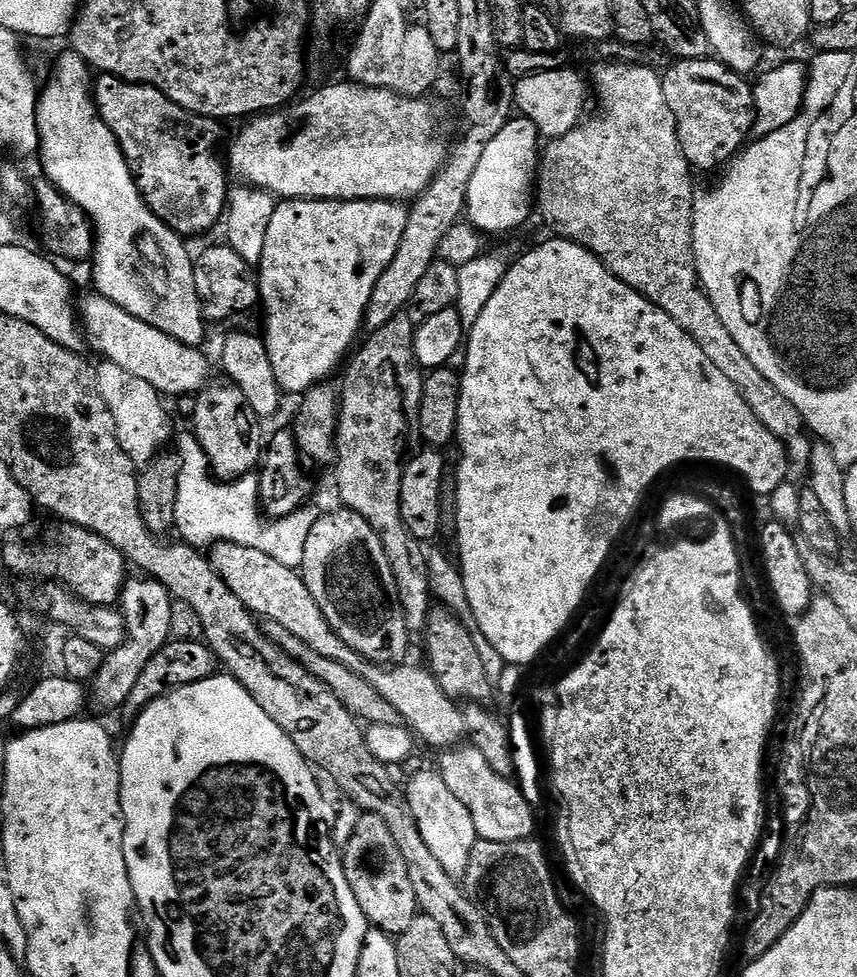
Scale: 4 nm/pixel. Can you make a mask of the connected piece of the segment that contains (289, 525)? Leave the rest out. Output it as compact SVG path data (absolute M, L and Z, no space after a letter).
M197 458L193 464L185 463L180 473L175 531L180 532L179 539L183 543L190 544L197 550L204 550L221 542L238 544L247 549L260 550L282 566L299 569L304 562L306 542L319 520L319 510L308 504L286 518L264 521L261 511L256 510L253 516L247 512L248 504L256 509L261 507L260 477L257 473L248 473L240 480L225 482L212 475L207 460Z

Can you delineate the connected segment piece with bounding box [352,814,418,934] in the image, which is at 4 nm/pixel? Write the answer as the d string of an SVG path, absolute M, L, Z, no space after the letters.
M364 814L360 817L360 825L356 827L356 833L359 836L368 836L370 850L378 856L380 870L384 870L380 876L370 878L370 882L360 880L352 887L354 896L358 898L358 904L362 906L362 912L366 914L368 923L373 929L389 934L407 934L418 915L416 895L414 886L410 886L408 867L394 842L391 830L384 825L384 819L380 816Z

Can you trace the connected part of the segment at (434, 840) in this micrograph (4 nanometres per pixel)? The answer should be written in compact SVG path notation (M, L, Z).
M439 771L420 772L411 777L406 784L406 799L414 818L418 822L418 830L422 834L426 846L430 846L434 858L442 862L449 874L457 878L468 868L468 859L472 851L478 845L474 818L458 798L454 798L454 790L446 786L446 782L440 777Z

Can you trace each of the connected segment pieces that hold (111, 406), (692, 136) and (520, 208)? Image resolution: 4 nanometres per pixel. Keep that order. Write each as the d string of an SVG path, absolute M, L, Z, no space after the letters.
M100 362L95 365L95 370L100 383L100 393L116 423L116 433L122 450L126 450L131 460L137 462L155 460L165 447L164 440L172 436L172 420L164 409L165 401L161 393L157 392L154 386L150 386L150 382L134 378L130 370L117 364Z
M715 58L676 60L673 65L668 73L663 73L662 79L666 106L674 114L682 154L693 169L700 171L701 168L704 172L711 168L723 169L753 135L756 126L753 85L747 84L741 73L731 72Z
M521 116L508 120L506 126L486 146L470 178L465 215L472 227L488 236L506 234L524 225L531 212L533 215L541 146L542 137L534 122Z

